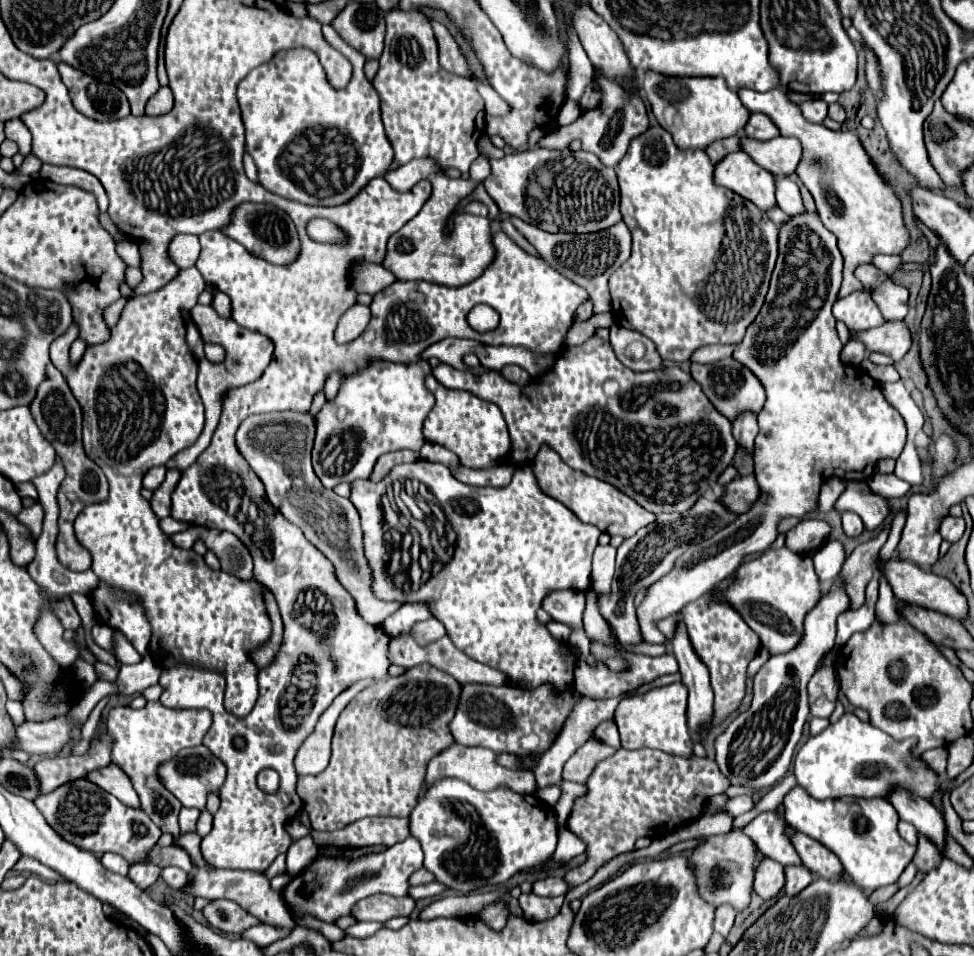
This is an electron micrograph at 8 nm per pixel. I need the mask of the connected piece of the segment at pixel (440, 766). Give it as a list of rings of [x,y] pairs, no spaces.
[[[453,744],[453,748],[447,748],[445,752],[441,752],[441,756],[435,756],[429,762],[425,788],[429,788],[433,782],[447,778],[447,776],[459,778],[477,790],[493,790],[493,788],[497,788],[497,784],[507,784],[507,788],[513,788],[515,792],[521,792],[521,794],[533,794],[533,790],[535,790],[535,778],[529,770],[503,768],[501,764],[497,764],[497,754],[487,748],[467,748],[461,744]]]

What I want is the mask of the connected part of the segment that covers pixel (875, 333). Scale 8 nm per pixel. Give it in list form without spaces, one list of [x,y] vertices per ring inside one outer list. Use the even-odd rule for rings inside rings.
[[[885,322],[883,326],[877,326],[865,332],[849,330],[849,340],[857,340],[865,344],[867,352],[887,354],[895,362],[901,360],[911,346],[911,334],[903,322]]]

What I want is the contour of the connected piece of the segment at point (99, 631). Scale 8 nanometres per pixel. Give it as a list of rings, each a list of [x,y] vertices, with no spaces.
[[[95,624],[93,626],[93,640],[95,640],[95,644],[99,644],[107,652],[111,652],[111,646],[113,646],[113,630],[109,626],[105,626],[105,624]]]

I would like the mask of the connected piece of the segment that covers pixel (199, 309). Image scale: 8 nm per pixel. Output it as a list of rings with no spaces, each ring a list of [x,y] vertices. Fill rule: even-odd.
[[[195,304],[193,310],[189,312],[193,322],[197,324],[201,336],[205,342],[215,342],[215,344],[221,344],[225,348],[225,360],[219,362],[219,364],[211,364],[209,360],[201,360],[199,362],[199,378],[197,378],[197,388],[199,388],[199,394],[205,409],[205,424],[199,440],[181,450],[179,454],[173,456],[173,460],[169,460],[165,466],[167,468],[179,468],[179,470],[185,470],[189,464],[193,464],[193,460],[197,460],[197,456],[209,446],[211,442],[211,436],[215,432],[219,423],[222,401],[221,396],[225,390],[229,388],[237,388],[237,386],[245,386],[245,384],[251,384],[255,382],[257,378],[261,378],[263,370],[269,366],[271,362],[271,356],[273,356],[273,342],[265,336],[261,336],[259,332],[249,332],[247,328],[241,328],[237,322],[233,320],[225,320],[221,318],[213,306],[203,306],[203,304]]]

